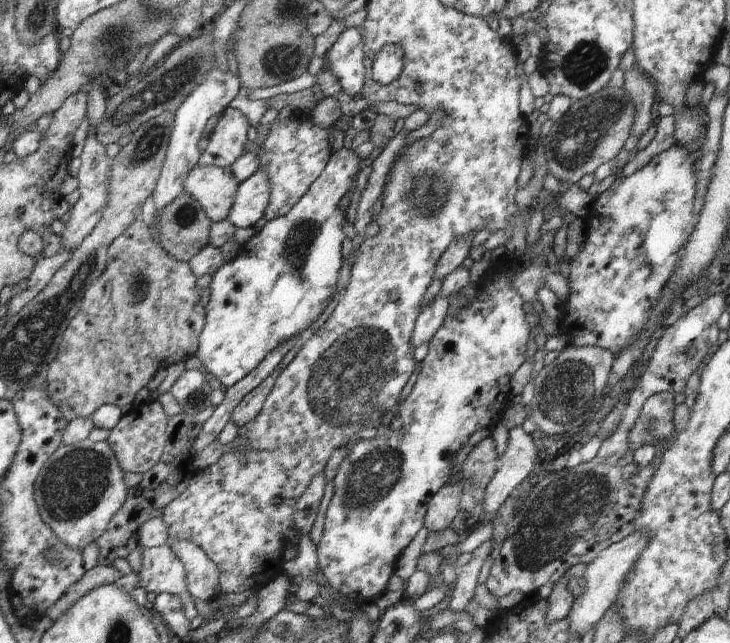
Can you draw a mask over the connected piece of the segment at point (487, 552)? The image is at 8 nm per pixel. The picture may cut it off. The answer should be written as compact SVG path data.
M487 540L472 552L473 557L470 562L457 570L457 578L449 590L452 598L448 607L452 612L466 610L468 602L475 595L475 588L478 586L478 578L484 562L488 556L495 555L496 549L492 548L492 540Z

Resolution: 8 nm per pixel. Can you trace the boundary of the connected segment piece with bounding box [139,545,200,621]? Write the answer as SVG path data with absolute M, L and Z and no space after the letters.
M168 545L160 546L160 547L144 547L143 556L142 556L142 568L140 570L140 584L139 586L143 588L147 593L154 592L156 595L160 595L161 593L172 594L172 596L176 596L176 598L185 601L187 604L184 606L183 611L185 612L185 616L189 621L192 621L197 614L199 614L199 606L196 602L189 603L190 595L187 593L187 582L186 582L186 572L184 572L184 568L182 566L182 562L178 560L178 556L170 550Z

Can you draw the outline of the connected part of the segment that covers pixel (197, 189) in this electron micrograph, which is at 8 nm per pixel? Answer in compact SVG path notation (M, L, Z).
M194 166L182 182L185 193L198 200L212 223L227 219L238 186L230 167Z

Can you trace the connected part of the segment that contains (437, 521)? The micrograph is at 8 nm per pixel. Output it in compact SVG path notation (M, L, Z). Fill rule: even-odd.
M450 482L442 486L428 504L424 528L427 528L429 532L439 532L450 528L454 518L460 512L460 492L462 488L459 482Z

